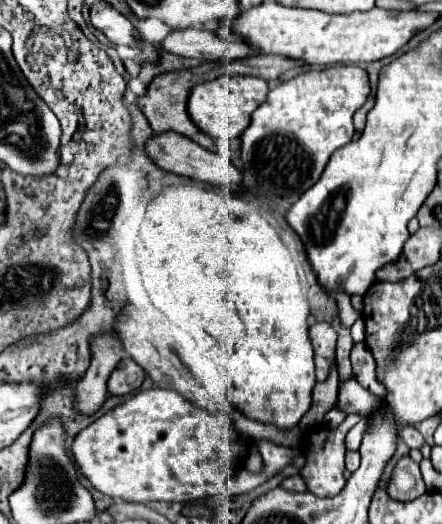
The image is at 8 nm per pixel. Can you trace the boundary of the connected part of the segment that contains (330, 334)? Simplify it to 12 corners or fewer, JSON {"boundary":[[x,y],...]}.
{"boundary":[[330,323],[308,329],[316,377],[324,381],[336,361],[336,331]]}

